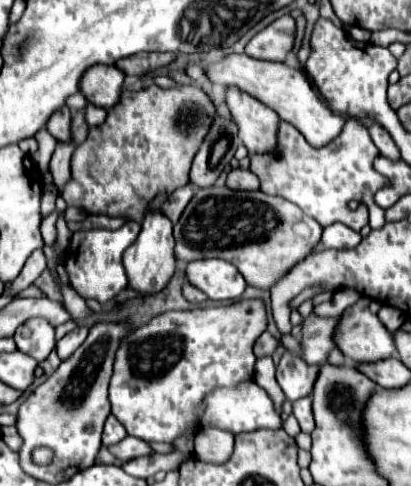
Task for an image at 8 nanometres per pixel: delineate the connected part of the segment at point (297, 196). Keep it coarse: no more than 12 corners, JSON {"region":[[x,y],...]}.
{"region":[[358,118],[332,144],[310,146],[280,122],[280,156],[252,154],[260,190],[322,226],[338,190],[388,183]]}

